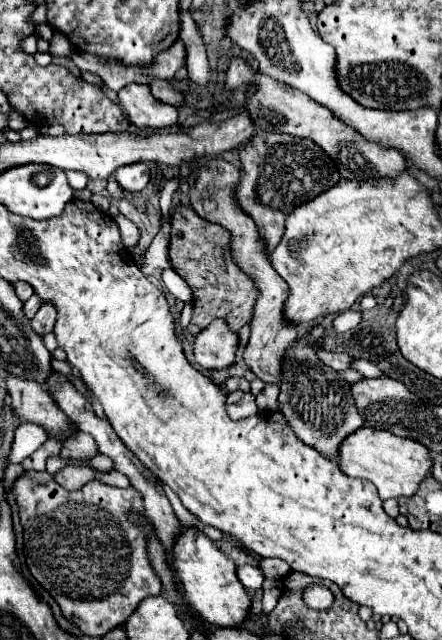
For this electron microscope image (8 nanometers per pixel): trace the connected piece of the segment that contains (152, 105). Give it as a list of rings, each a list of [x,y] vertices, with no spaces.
[[[130,83],[118,91],[120,107],[126,111],[128,119],[138,129],[164,129],[178,123],[178,111],[172,105],[166,105],[150,93],[148,85]]]

